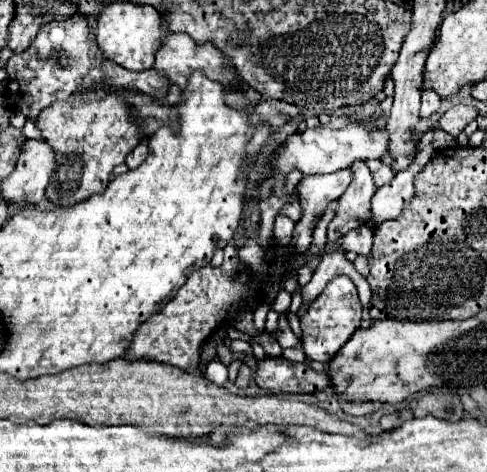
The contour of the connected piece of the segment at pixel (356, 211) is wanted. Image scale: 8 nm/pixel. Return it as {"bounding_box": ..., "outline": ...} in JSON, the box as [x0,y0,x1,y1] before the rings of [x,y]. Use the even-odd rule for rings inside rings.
{"bounding_box":[328,161,376,239],"outline":[[[356,161],[350,167],[354,179],[338,199],[338,207],[334,211],[334,219],[328,225],[328,239],[340,239],[348,231],[368,223],[372,219],[370,199],[376,191],[372,175],[364,161]]]}

